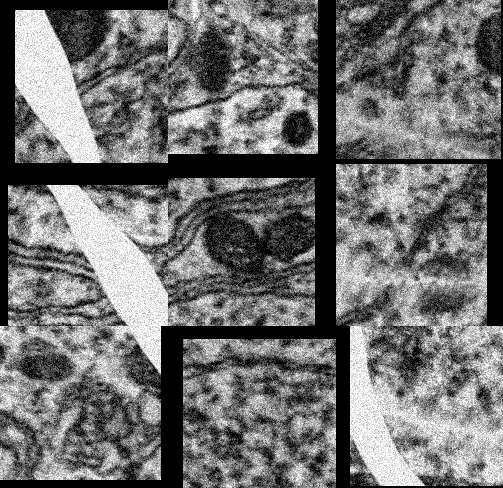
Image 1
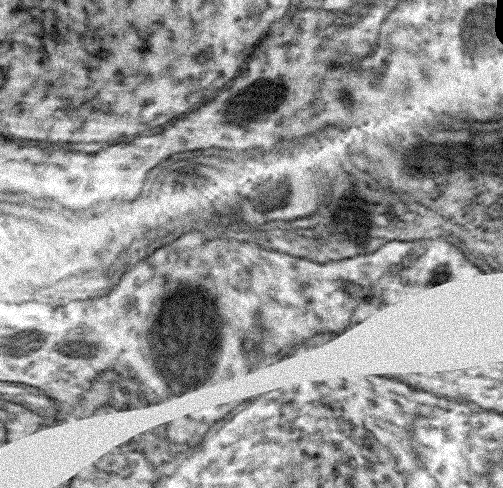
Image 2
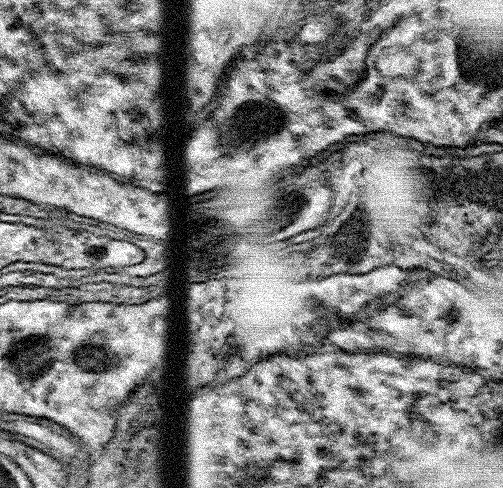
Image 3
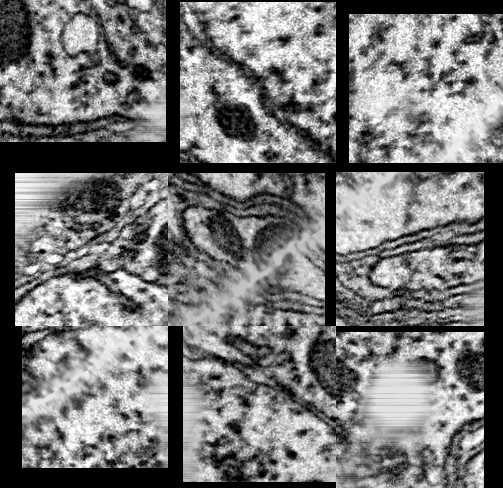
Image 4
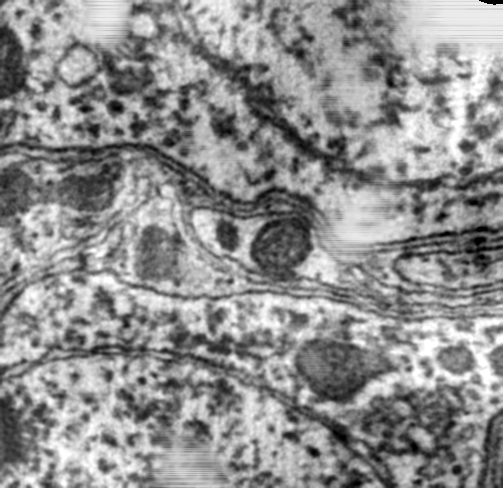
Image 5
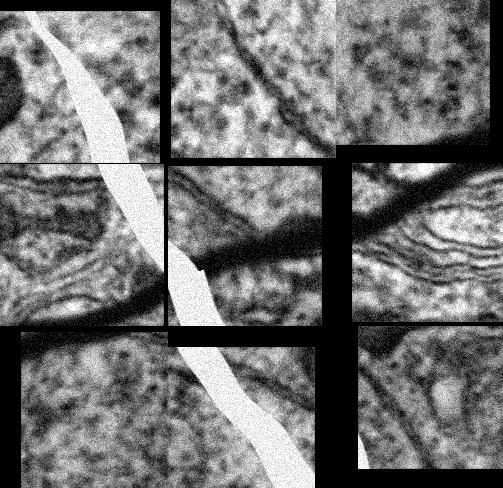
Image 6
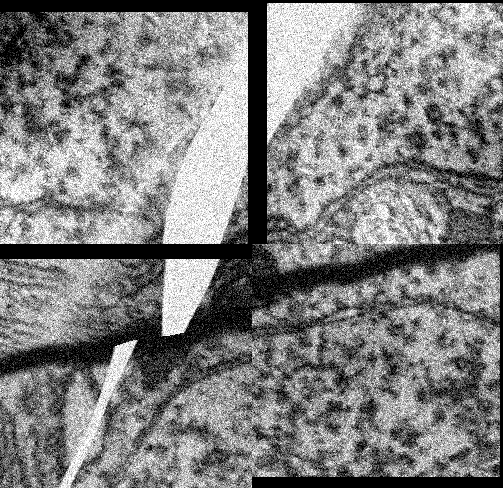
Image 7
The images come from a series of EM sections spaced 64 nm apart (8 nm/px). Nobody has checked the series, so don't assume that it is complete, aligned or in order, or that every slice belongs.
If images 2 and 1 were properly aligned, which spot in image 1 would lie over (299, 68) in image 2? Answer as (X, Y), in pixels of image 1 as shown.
(479, 244)

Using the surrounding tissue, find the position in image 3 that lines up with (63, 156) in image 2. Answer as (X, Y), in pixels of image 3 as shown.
(133, 191)

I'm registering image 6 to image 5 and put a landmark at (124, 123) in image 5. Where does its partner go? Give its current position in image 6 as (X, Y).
(141, 144)

